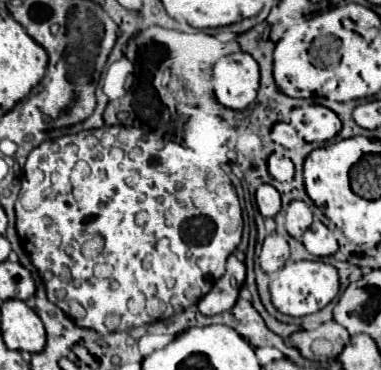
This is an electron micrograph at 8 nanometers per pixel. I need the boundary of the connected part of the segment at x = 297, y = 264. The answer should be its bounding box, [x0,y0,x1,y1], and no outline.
[269,261,339,317]

